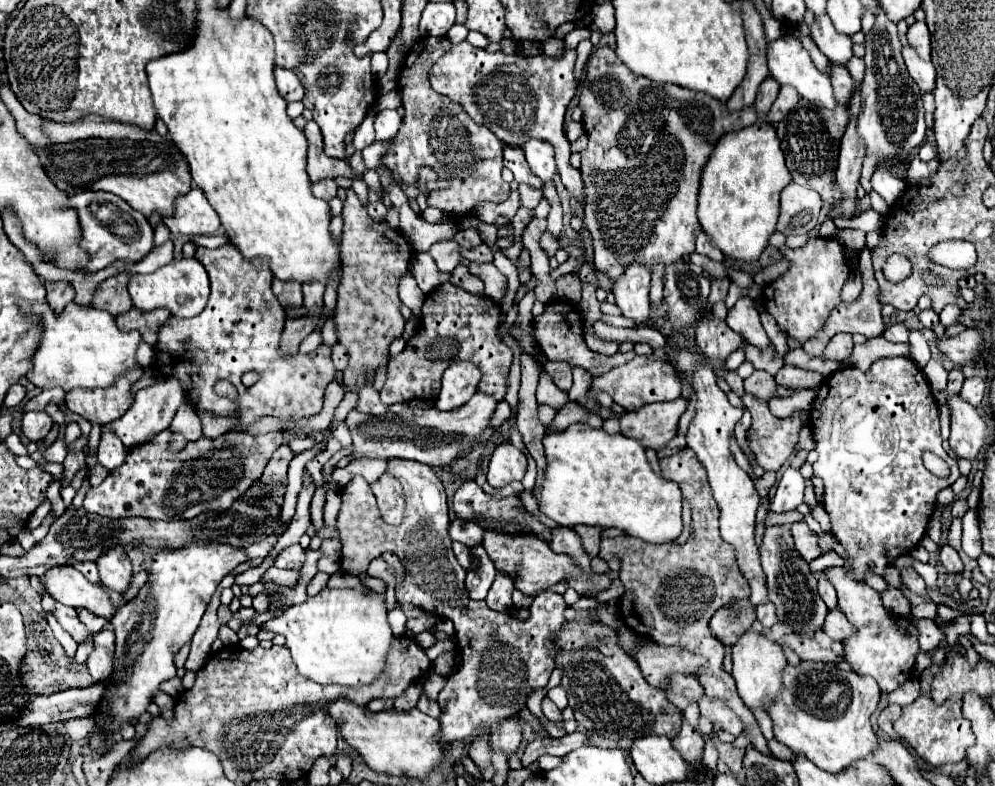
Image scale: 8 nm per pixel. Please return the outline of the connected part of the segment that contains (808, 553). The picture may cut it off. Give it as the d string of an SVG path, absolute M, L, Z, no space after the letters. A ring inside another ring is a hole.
M804 521L792 523L792 537L794 537L794 545L804 561L810 563L812 559L816 559L820 555L816 533L812 529L808 529L808 525Z

